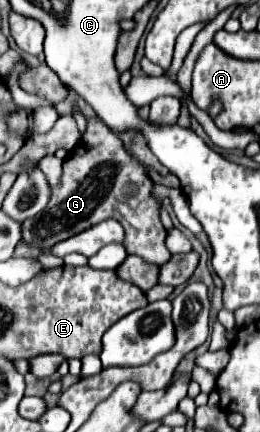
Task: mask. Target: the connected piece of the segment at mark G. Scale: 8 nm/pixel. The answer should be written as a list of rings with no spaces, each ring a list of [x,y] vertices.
[[[89,119],[81,143],[63,163],[61,183],[51,189],[47,207],[37,217],[21,223],[21,239],[31,247],[47,249],[105,219],[117,219],[125,229],[123,245],[127,253],[139,255],[155,265],[165,265],[171,253],[165,247],[167,231],[161,225],[159,205],[151,197],[151,187],[153,181],[147,177],[147,171],[125,151],[119,137],[115,137],[101,119]]]

